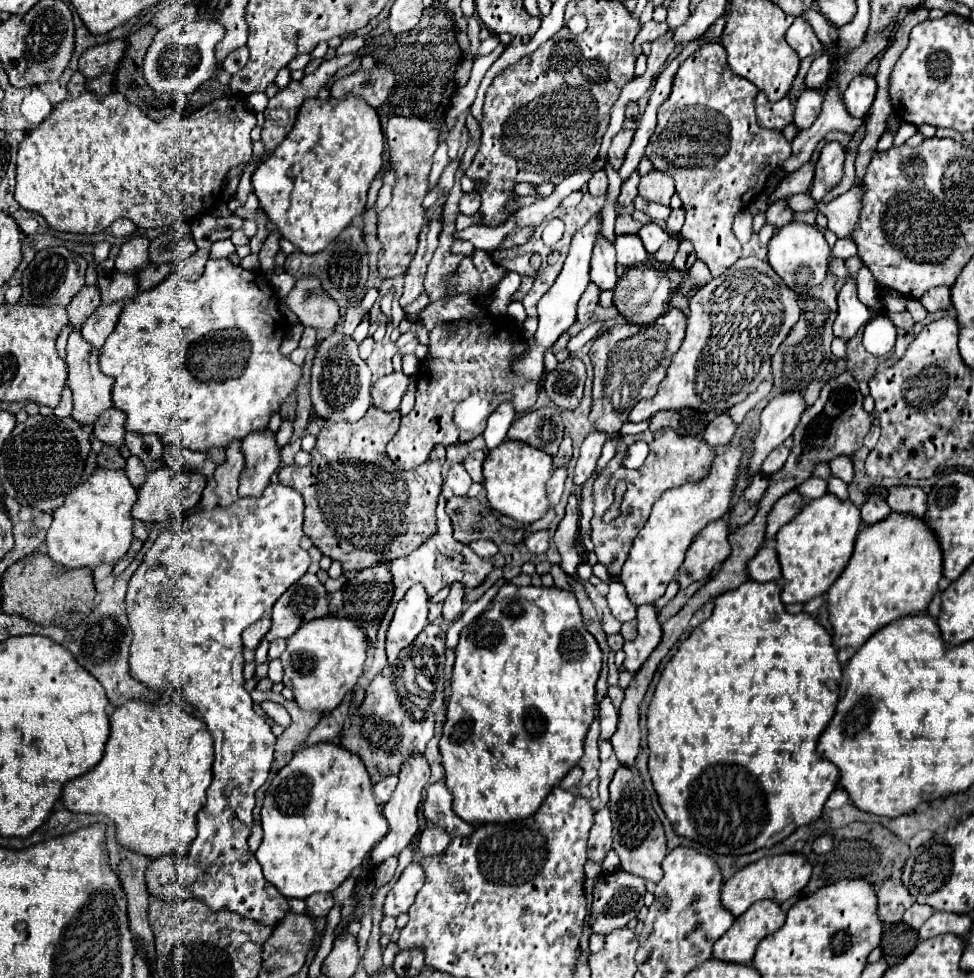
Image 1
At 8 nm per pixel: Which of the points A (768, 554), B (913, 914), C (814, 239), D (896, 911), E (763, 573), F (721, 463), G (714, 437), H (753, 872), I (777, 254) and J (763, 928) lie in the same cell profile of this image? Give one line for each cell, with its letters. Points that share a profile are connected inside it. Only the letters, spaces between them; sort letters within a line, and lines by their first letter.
A E
B
C I
D
F
G
H
J

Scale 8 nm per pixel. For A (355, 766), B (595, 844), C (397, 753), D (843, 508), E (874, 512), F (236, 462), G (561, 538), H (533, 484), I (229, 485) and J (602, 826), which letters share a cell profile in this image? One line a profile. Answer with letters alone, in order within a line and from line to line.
A
B J
C
D
E
F I
G
H

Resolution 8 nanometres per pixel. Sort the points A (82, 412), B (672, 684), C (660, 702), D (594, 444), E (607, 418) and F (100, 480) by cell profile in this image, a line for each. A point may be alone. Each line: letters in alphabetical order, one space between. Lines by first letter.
A
B C
D
E
F

